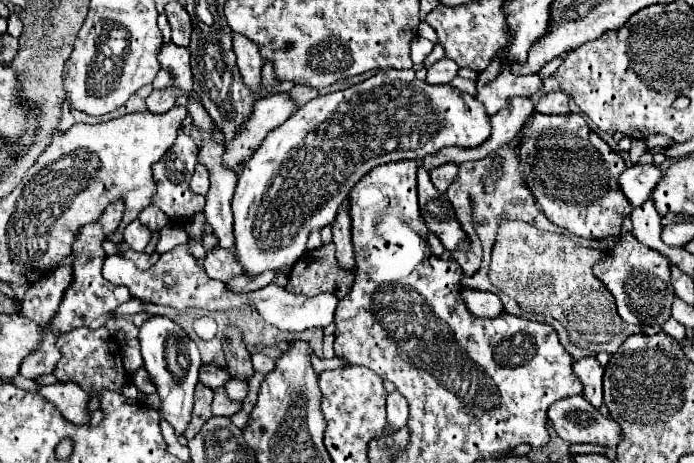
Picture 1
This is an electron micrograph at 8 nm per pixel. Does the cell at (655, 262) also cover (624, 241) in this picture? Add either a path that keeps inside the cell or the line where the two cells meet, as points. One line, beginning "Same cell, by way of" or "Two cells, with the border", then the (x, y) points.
Same cell, by way of (637, 250)

